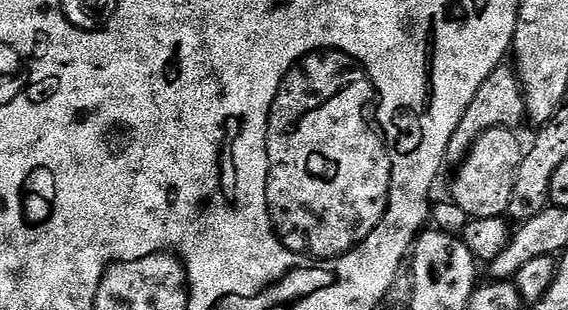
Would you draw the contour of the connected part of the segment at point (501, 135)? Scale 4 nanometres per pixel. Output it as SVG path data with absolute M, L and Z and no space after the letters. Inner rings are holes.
M498 127L482 134L466 159L458 164L455 175L455 185L451 191L453 201L465 209L471 219L497 219L507 215L507 207L513 197L513 185L517 181L519 166L525 154L525 143L518 139L516 132L510 127Z

